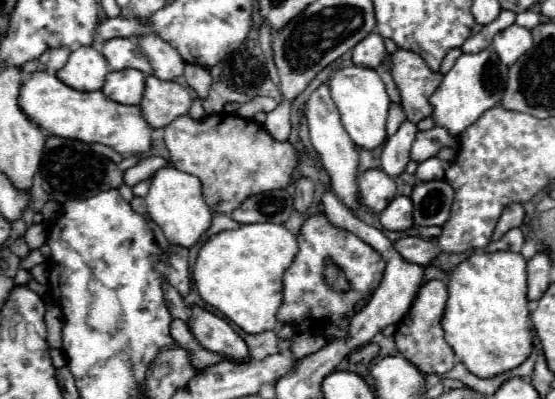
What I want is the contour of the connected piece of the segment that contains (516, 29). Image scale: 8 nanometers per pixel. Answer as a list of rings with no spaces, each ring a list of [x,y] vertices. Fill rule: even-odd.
[[[513,24],[493,38],[491,48],[495,50],[495,54],[499,56],[499,60],[503,64],[513,66],[517,62],[517,58],[521,58],[531,48],[531,44],[533,44],[531,32],[523,26]]]

